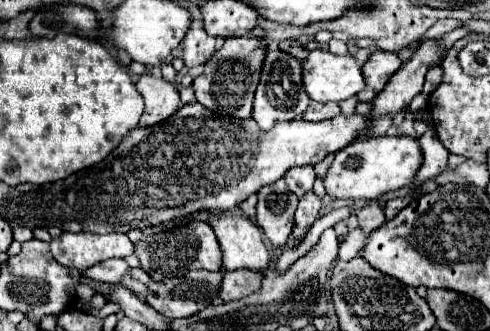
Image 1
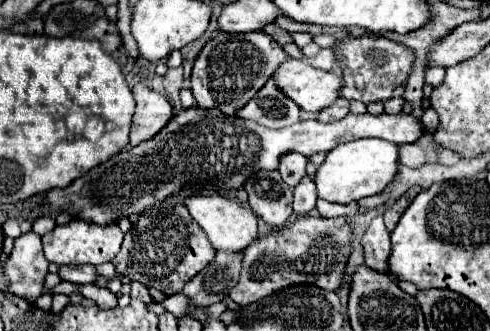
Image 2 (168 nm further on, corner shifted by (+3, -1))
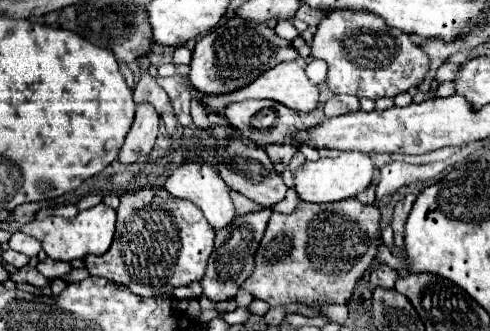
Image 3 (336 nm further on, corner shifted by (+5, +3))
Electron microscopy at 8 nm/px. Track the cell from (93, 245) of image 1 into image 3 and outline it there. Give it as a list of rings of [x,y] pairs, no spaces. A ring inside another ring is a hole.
[[[98,204],[94,208],[78,212],[74,218],[48,216],[44,220],[32,220],[22,226],[22,232],[38,238],[44,246],[44,252],[52,260],[70,262],[76,258],[84,258],[88,254],[96,254],[96,256],[106,254],[114,240],[114,228],[116,228],[116,212],[104,204]]]

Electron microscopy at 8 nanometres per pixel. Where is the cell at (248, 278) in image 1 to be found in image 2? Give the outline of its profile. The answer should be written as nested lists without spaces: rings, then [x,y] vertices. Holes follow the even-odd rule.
[[[302,216],[294,224],[268,232],[266,236],[258,238],[256,244],[250,244],[246,248],[240,282],[236,284],[236,288],[232,288],[230,298],[240,306],[248,306],[270,296],[272,292],[280,292],[280,288],[296,284],[312,284],[328,292],[336,292],[344,282],[346,262],[352,252],[350,240],[352,228],[346,218]]]

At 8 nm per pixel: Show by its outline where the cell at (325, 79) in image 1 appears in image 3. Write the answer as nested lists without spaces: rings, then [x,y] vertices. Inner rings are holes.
[[[294,60],[294,62],[280,62],[278,66],[266,70],[262,76],[258,76],[258,80],[254,80],[252,84],[248,84],[246,88],[238,90],[238,92],[232,92],[232,94],[226,94],[226,96],[198,96],[196,98],[202,100],[202,104],[212,110],[212,112],[218,112],[222,110],[224,106],[232,104],[232,102],[240,102],[240,100],[248,100],[248,98],[270,98],[270,100],[280,100],[282,104],[286,104],[288,108],[292,110],[298,110],[298,112],[310,112],[318,106],[318,98],[320,98],[320,90],[314,82],[310,82],[310,78],[306,76],[304,72],[304,64],[300,60]]]

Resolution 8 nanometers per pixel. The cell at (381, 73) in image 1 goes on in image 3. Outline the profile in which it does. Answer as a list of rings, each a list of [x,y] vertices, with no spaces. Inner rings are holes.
[[[330,12],[320,22],[318,32],[312,42],[312,56],[322,58],[328,64],[328,88],[334,94],[354,94],[358,98],[368,96],[372,100],[390,96],[394,98],[408,88],[416,88],[426,72],[428,72],[428,56],[420,50],[420,46],[404,32],[390,28],[384,24],[380,16],[372,16],[372,12]]]

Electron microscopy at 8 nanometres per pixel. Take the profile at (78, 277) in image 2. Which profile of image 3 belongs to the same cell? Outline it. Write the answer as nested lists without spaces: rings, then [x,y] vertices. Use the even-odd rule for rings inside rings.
[[[46,258],[46,262],[38,264],[38,272],[50,280],[54,278],[64,278],[66,274],[70,274],[74,268],[70,262],[56,262],[56,260],[50,260]]]

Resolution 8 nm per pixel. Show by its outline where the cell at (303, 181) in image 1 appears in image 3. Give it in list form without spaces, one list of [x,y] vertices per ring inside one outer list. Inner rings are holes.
[[[272,144],[272,146],[266,146],[266,152],[268,152],[270,160],[274,162],[274,168],[278,172],[284,172],[284,168],[290,164],[290,160],[296,152],[296,146],[292,146],[292,144]]]

